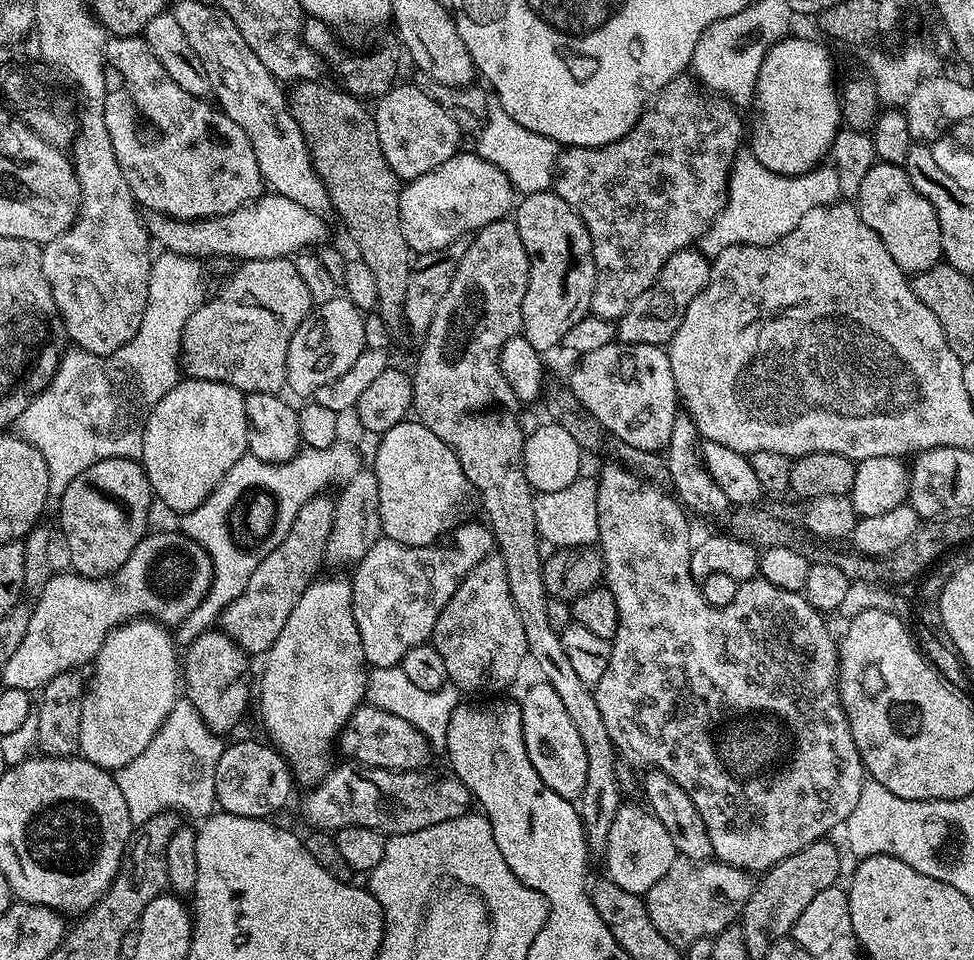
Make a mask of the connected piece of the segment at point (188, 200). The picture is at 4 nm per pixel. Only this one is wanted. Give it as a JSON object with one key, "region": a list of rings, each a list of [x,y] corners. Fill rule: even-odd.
{"region":[[[112,36],[104,45],[104,62],[109,73],[116,75],[116,81],[112,80],[105,94],[105,126],[103,131],[106,139],[114,146],[114,158],[118,158],[118,166],[126,178],[128,188],[132,191],[133,201],[141,209],[149,208],[149,213],[161,216],[170,216],[173,220],[206,220],[209,216],[225,216],[236,208],[242,208],[246,204],[253,203],[265,191],[266,185],[258,170],[258,158],[254,158],[254,146],[250,146],[250,138],[242,134],[242,126],[231,120],[219,107],[213,106],[207,99],[192,96],[162,66],[158,58],[150,50],[150,46],[140,36]]]}

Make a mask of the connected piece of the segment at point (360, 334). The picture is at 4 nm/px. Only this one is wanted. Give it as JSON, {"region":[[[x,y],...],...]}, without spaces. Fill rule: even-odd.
{"region":[[[340,294],[336,295],[330,302],[315,305],[308,317],[302,322],[302,326],[298,326],[298,330],[294,330],[294,338],[290,338],[290,350],[288,351],[290,388],[296,392],[301,392],[304,398],[308,398],[322,386],[334,382],[334,378],[346,374],[346,370],[350,370],[350,366],[354,366],[358,354],[362,354],[365,349],[364,318],[365,313],[358,311],[347,298]]]}

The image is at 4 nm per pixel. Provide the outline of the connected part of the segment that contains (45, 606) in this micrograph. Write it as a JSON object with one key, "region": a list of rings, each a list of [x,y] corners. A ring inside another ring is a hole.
{"region":[[[179,530],[149,531],[138,546],[134,546],[130,558],[126,558],[126,562],[122,562],[119,570],[111,576],[88,580],[71,570],[52,575],[41,596],[31,605],[30,627],[26,630],[26,638],[22,638],[22,646],[14,650],[10,662],[6,662],[2,670],[3,687],[21,688],[27,692],[40,690],[58,674],[83,669],[83,664],[91,665],[102,642],[112,629],[121,624],[147,618],[165,626],[179,626],[208,597],[208,591],[212,589],[212,575],[212,559],[206,550]]]}

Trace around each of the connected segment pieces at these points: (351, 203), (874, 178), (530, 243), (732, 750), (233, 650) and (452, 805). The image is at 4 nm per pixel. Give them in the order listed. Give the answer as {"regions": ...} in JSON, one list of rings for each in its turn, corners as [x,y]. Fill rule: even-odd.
{"regions":[[[[299,81],[289,93],[289,112],[292,113],[299,129],[302,130],[312,165],[326,186],[331,199],[331,209],[340,216],[350,239],[356,243],[358,259],[370,266],[378,285],[378,302],[375,311],[379,312],[388,324],[396,330],[404,324],[404,306],[406,304],[406,286],[410,283],[410,274],[414,267],[414,253],[408,247],[406,238],[402,238],[400,229],[400,189],[402,182],[386,162],[382,154],[381,142],[378,141],[375,115],[369,107],[343,89],[320,84],[321,81]]],[[[883,162],[875,164],[866,174],[854,203],[862,222],[882,238],[882,246],[886,246],[890,258],[894,258],[898,270],[913,277],[941,263],[944,251],[938,214],[934,214],[934,206],[914,190],[914,182],[910,182],[903,166]]],[[[555,190],[527,193],[515,205],[514,219],[518,226],[518,238],[522,238],[522,246],[526,246],[526,254],[528,255],[528,285],[526,286],[526,298],[522,298],[522,322],[520,323],[522,335],[526,338],[526,342],[530,342],[530,346],[534,346],[534,350],[538,350],[542,354],[548,354],[551,348],[559,349],[570,329],[577,322],[582,322],[584,316],[589,315],[592,307],[592,295],[596,289],[596,267],[594,266],[594,254],[592,253],[592,239],[582,222],[582,218],[578,218],[578,214],[569,204],[562,202],[562,198]]],[[[617,464],[604,466],[598,473],[598,481],[597,538],[599,551],[604,558],[603,583],[610,594],[614,594],[614,603],[618,606],[618,630],[616,637],[610,641],[610,662],[606,666],[606,674],[602,674],[594,686],[598,710],[602,714],[602,722],[606,722],[606,734],[610,734],[617,753],[633,752],[638,759],[645,760],[645,765],[670,774],[670,778],[674,778],[674,782],[678,782],[678,786],[690,794],[690,802],[698,806],[698,814],[702,814],[702,822],[706,822],[706,834],[710,834],[710,846],[715,859],[749,874],[763,874],[778,862],[790,858],[790,854],[798,854],[798,850],[816,840],[825,839],[832,834],[828,832],[834,831],[839,824],[841,827],[847,821],[850,810],[858,806],[858,794],[862,794],[862,786],[866,783],[864,763],[860,760],[856,743],[850,734],[850,722],[840,704],[837,641],[834,636],[832,640],[828,633],[824,625],[825,617],[801,593],[778,590],[778,586],[770,586],[770,582],[759,578],[737,583],[734,602],[730,602],[730,606],[710,606],[700,584],[692,577],[690,558],[694,539],[688,533],[689,513],[675,495],[647,484]]],[[[209,630],[187,645],[182,656],[182,684],[188,687],[186,699],[197,708],[206,727],[214,733],[232,732],[248,712],[248,699],[253,699],[254,684],[248,681],[249,653],[239,648],[228,635]]],[[[343,762],[311,789],[304,800],[304,816],[316,830],[335,830],[346,826],[366,826],[384,837],[405,836],[442,822],[469,815],[474,797],[458,777],[431,776],[431,771],[391,772],[365,764]]]]}

